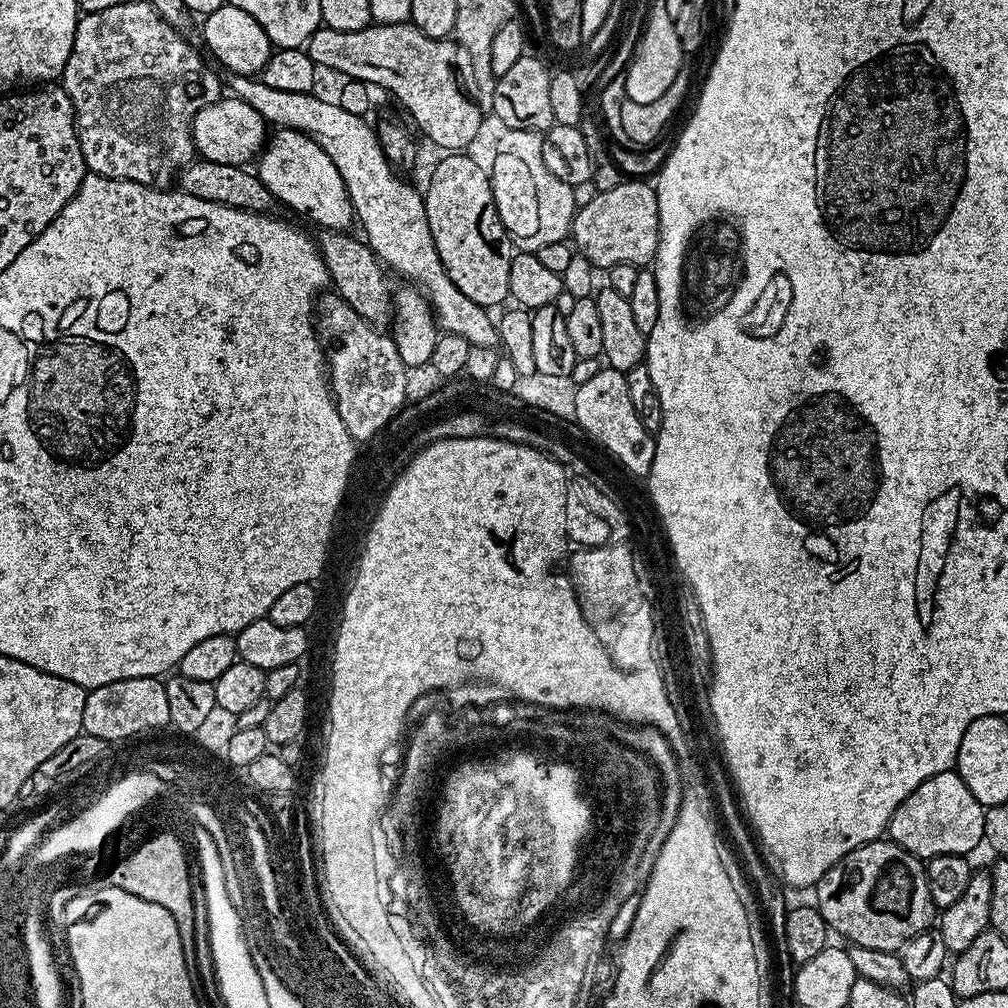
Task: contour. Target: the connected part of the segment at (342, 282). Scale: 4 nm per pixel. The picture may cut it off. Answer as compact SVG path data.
M328 230L323 235L324 237L319 237L318 247L320 255L324 257L324 264L328 267L328 279L336 295L342 297L354 310L358 310L358 314L362 314L362 318L366 318L366 322L377 326L387 325L394 315L392 310L394 292L391 287L388 289L388 280L384 277L386 270L380 259L372 253L371 248L368 247L363 239L357 238L355 240L354 237L348 236L352 234L347 231Z

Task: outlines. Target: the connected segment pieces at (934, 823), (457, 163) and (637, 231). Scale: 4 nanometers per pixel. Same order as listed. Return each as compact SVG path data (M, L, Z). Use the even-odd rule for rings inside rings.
M949 770L942 774L934 774L934 778L926 778L926 782L922 782L922 786L918 786L918 790L914 790L914 794L910 794L906 798L906 802L902 802L902 806L898 806L898 810L894 810L888 823L886 836L898 846L902 846L902 850L914 854L919 860L925 862L942 854L968 856L976 847L984 844L985 811L984 805L978 802L978 798L974 798L974 794L970 794L970 786L966 786L966 782L962 782L962 778L957 772Z
M468 154L441 155L444 157L437 162L428 180L428 192L423 193L426 218L430 222L430 234L434 234L434 246L438 246L438 258L442 258L442 266L446 274L450 274L454 286L458 286L466 298L492 310L495 304L503 305L509 299L510 262L514 247L495 206L489 169L485 165L483 168L474 157L464 155Z
M628 178L625 184L616 184L613 188L597 191L596 196L586 205L577 207L572 220L570 240L575 251L580 252L593 264L593 269L609 269L619 264L648 266L656 259L660 245L660 227L658 226L658 198L651 183L640 178Z

